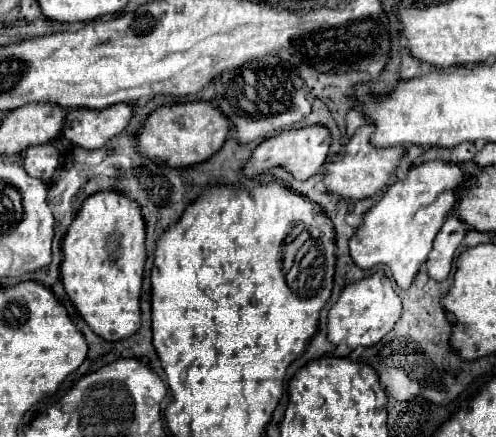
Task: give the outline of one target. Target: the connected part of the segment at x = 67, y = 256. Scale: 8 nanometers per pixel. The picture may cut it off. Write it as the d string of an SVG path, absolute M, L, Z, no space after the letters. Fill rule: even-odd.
M117 190L91 194L73 218L61 250L61 282L91 330L105 340L121 340L137 332L141 326L139 296L147 258L141 206Z

